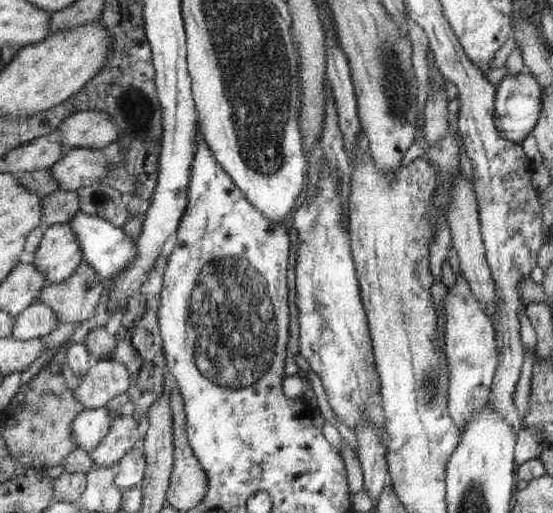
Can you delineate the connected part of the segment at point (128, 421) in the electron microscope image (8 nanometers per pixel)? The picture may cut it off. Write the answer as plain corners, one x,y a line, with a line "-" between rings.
133,416
117,417
110,423
109,433
90,453
98,468
112,468
137,443
138,421

